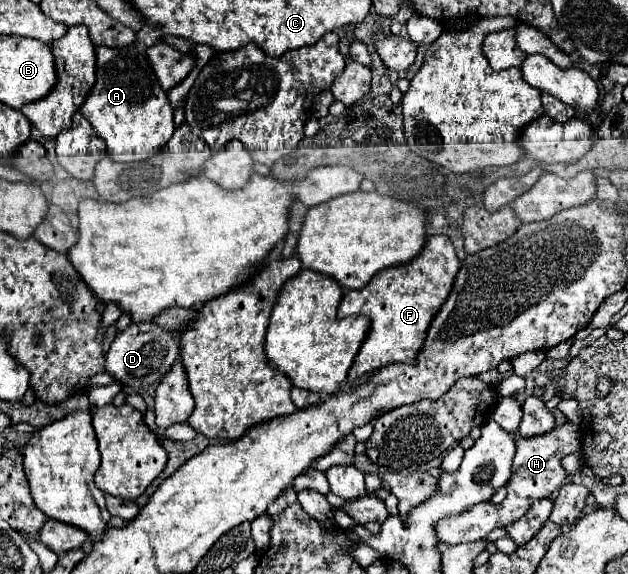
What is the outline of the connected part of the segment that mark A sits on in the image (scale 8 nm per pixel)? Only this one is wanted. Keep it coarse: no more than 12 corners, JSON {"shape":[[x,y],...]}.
{"shape":[[145,46],[97,48],[81,106],[115,162],[157,154],[173,108]]}

